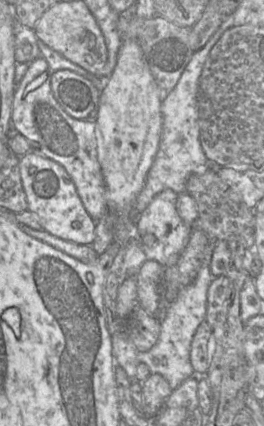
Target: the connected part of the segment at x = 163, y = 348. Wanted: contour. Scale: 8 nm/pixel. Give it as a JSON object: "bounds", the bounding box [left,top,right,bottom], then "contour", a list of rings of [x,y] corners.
{"bounds":[137,252,213,390],"contour":[[[211,252],[203,261],[196,278],[189,285],[183,287],[177,298],[166,307],[156,344],[148,351],[138,351],[137,353],[139,363],[145,363],[151,373],[162,375],[172,390],[195,374],[190,361],[191,343],[198,326],[206,320],[207,292],[213,280],[210,261]]]}

